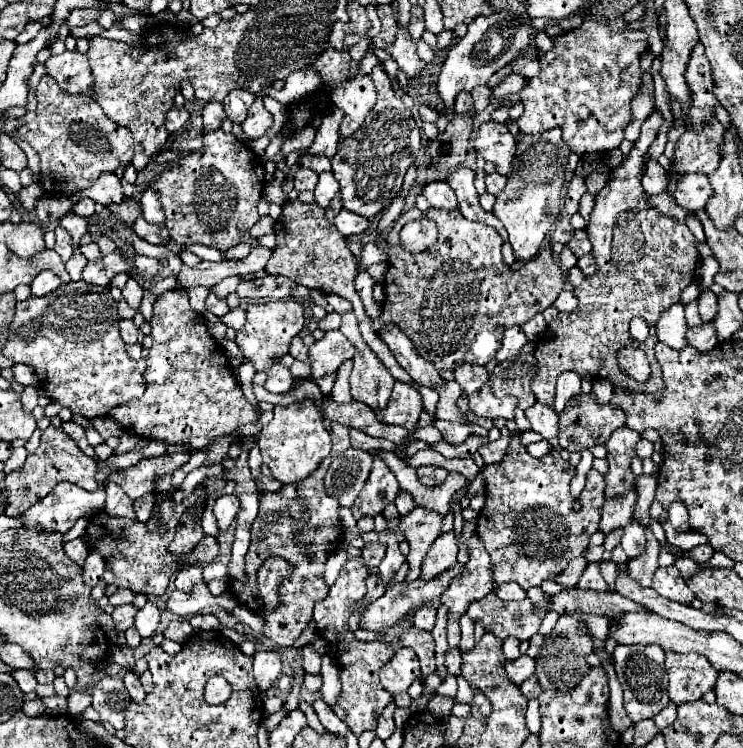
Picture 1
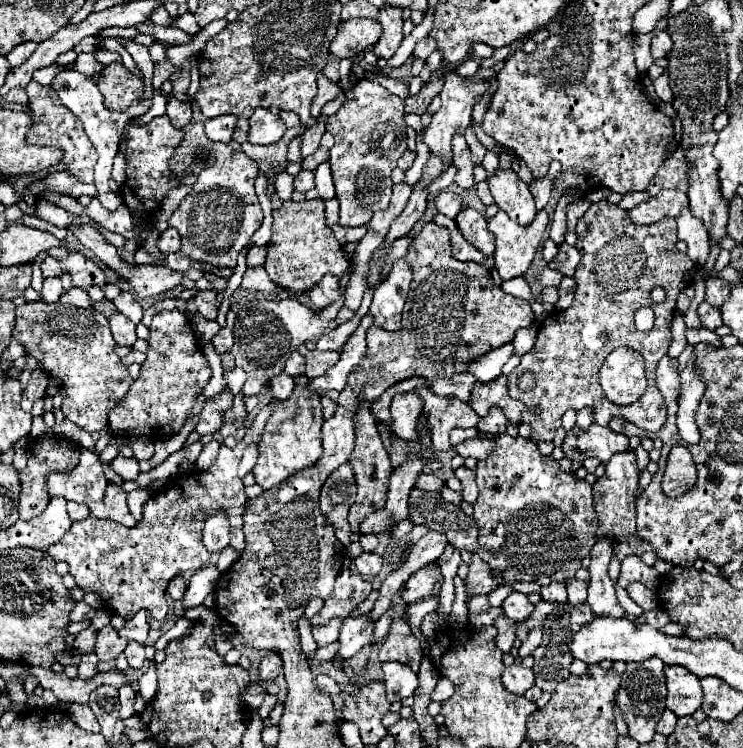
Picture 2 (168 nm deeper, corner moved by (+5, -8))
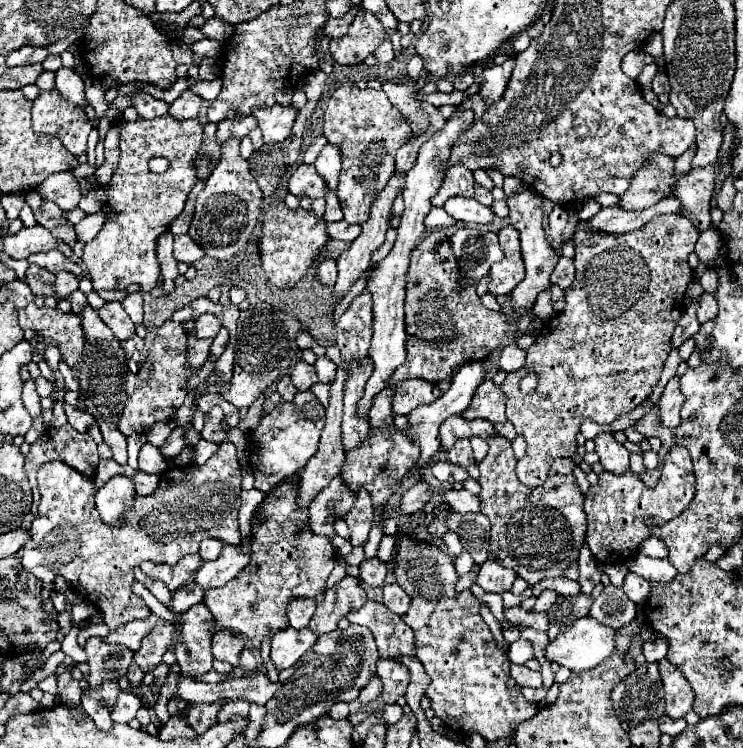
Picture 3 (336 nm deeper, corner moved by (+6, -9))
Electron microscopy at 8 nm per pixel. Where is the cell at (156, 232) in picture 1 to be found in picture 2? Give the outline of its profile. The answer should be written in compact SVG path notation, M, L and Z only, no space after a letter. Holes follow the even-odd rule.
M177 229L163 231L157 239L157 247L161 253L177 253L181 249L181 235L177 233Z

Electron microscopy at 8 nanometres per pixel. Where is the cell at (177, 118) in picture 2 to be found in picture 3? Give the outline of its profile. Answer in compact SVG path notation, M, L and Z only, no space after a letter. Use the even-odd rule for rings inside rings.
M186 90L180 94L180 98L176 98L172 104L170 104L170 114L174 118L196 118L198 116L198 110L200 110L200 104L202 104L202 98L198 94L194 94L192 90Z

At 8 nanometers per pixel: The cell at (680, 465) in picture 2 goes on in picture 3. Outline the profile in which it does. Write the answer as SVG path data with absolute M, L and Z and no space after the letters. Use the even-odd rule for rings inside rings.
M672 448L664 460L659 484L653 489L642 486L642 480L634 472L616 476L612 472L602 472L598 484L590 486L584 500L584 510L588 516L588 534L586 542L594 558L602 564L626 562L634 556L640 544L652 536L648 530L650 524L664 526L668 520L682 514L682 510L694 498L694 472L692 458L686 448Z

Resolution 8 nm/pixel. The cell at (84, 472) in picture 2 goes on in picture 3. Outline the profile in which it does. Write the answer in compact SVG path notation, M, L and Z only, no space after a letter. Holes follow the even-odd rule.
M222 442L220 450L210 456L206 464L200 466L176 466L166 470L160 476L158 488L150 496L136 496L132 510L128 510L122 526L108 526L102 522L94 500L94 478L86 478L78 474L68 464L44 464L38 470L38 488L42 494L38 506L38 518L32 522L30 538L20 548L20 562L24 570L42 580L42 598L48 600L50 586L54 576L62 574L78 594L92 602L104 614L104 624L110 630L136 620L148 618L152 612L136 594L132 594L130 584L134 580L132 568L140 562L150 560L156 564L174 566L182 556L196 554L200 540L216 538L228 544L240 544L238 530L238 508L240 508L240 464L236 460L236 446L230 442Z

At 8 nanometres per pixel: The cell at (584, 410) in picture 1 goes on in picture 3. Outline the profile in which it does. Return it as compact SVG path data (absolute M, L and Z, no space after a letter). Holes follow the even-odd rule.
M610 432L596 436L596 452L600 454L600 464L614 474L624 474L630 470L628 462L628 450L612 438Z

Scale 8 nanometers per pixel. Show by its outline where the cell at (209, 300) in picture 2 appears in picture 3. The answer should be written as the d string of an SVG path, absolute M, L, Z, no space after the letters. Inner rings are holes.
M200 314L196 318L194 332L196 332L198 340L204 340L204 338L216 338L220 328L222 328L222 322L214 314Z

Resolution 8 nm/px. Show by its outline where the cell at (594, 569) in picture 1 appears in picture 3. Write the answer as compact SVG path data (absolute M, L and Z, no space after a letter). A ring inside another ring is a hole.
M544 578L534 586L534 596L540 596L540 590L556 590L562 596L576 596L580 592L580 584L568 578Z

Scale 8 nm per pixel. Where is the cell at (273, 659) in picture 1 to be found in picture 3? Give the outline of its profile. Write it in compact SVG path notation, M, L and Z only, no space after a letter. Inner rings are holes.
M288 626L272 636L270 658L278 670L292 668L304 652L312 650L312 646L316 644L316 638L318 636L310 628L292 630L292 626Z

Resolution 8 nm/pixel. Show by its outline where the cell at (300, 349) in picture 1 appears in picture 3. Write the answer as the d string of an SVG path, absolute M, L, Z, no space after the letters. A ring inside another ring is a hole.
M300 360L300 362L294 366L290 378L292 378L292 382L294 382L294 386L296 386L298 390L310 390L310 386L318 382L314 366L306 364L304 360Z

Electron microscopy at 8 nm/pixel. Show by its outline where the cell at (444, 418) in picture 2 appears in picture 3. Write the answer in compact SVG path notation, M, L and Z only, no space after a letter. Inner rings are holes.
M452 416L440 426L440 440L442 440L444 450L450 450L454 446L454 442L460 440L460 438L480 436L480 438L486 440L492 434L496 434L496 430L490 422L486 422L486 420L466 420L462 416Z

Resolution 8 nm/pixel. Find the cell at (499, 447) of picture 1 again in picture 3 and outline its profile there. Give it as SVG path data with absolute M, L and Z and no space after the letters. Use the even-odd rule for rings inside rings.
M458 440L452 450L448 452L448 460L452 464L458 464L462 468L468 468L472 462L474 462L474 456L472 456L472 448L470 448L470 440Z

